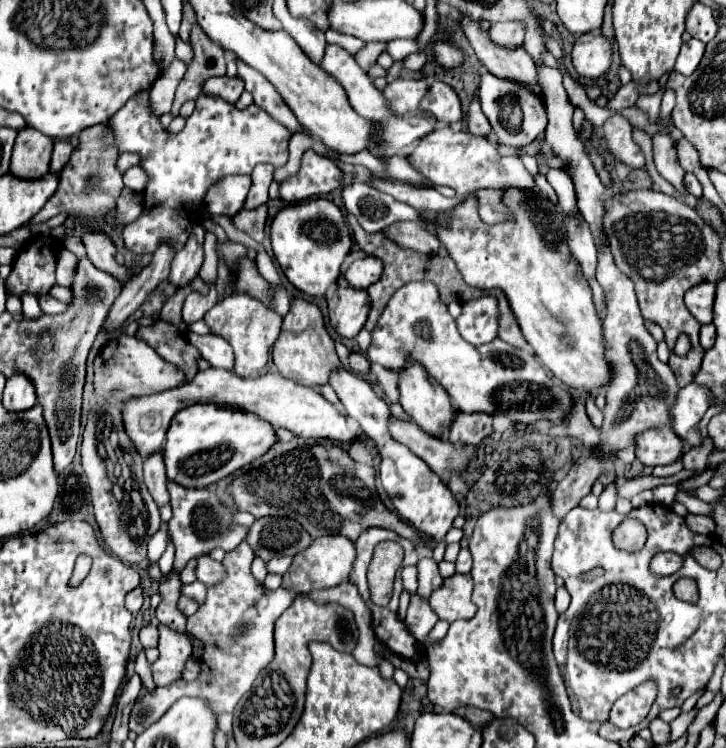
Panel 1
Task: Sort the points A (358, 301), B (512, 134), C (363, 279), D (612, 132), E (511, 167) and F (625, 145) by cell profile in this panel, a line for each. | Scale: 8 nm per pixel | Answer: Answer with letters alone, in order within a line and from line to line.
A
B
C
D F
E

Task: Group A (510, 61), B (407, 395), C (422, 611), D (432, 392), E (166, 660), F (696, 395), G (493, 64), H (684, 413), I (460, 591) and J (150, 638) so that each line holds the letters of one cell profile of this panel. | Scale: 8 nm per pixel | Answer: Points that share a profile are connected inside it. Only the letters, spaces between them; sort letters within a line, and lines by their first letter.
A G
B D
C
E
F H
I
J

